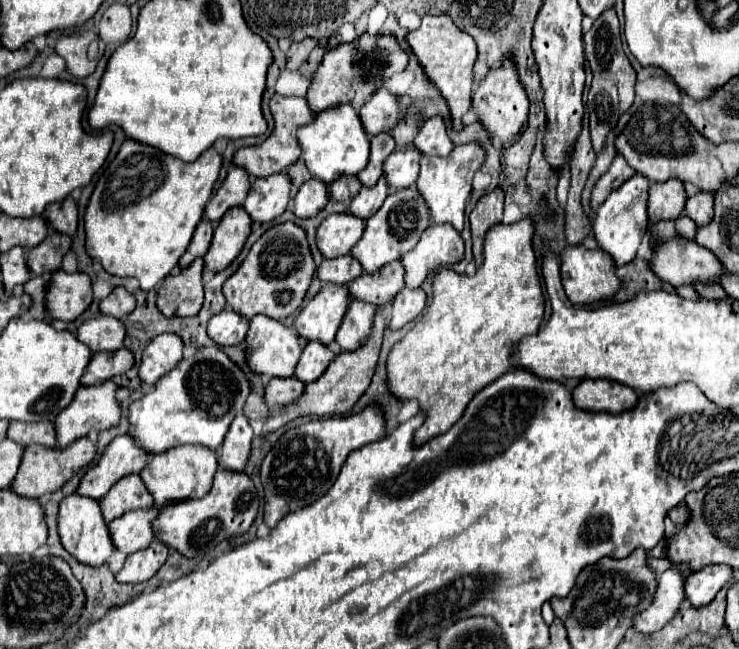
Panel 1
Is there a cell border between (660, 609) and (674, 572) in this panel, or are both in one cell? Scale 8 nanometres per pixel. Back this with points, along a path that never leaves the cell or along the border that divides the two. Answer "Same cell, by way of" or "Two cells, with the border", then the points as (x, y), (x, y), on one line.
Same cell, by way of (671, 593)

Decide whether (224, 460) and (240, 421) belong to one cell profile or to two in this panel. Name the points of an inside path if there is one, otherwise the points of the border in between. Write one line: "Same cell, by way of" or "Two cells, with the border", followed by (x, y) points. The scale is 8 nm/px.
Same cell, by way of (235, 426)

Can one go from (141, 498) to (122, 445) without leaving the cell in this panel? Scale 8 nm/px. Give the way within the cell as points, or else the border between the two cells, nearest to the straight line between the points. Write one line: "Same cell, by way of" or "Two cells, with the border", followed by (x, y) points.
Two cells, with the border (100, 501), (115, 485), (115, 482), (131, 474), (140, 474)

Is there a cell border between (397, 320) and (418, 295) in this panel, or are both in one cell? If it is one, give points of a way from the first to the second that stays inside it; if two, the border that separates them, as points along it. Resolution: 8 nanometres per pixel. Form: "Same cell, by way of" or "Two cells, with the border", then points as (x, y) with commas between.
Same cell, by way of (408, 302)

